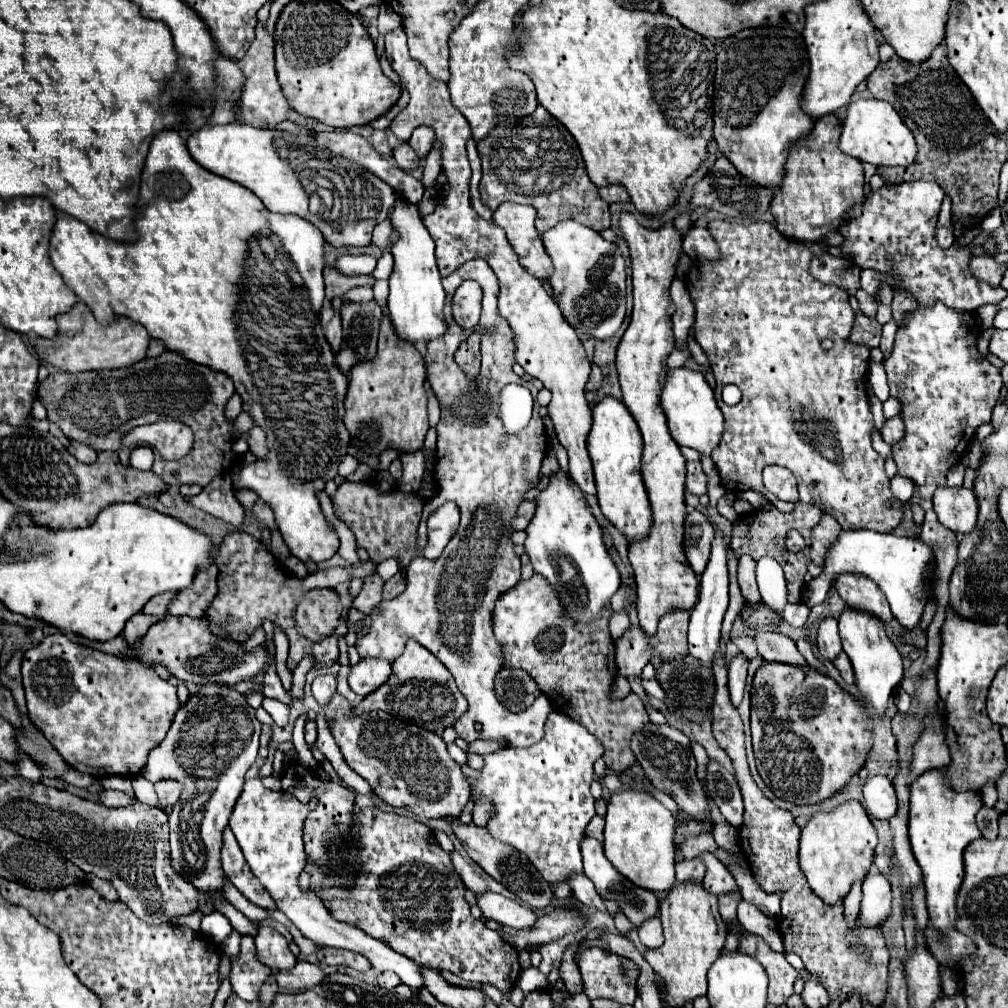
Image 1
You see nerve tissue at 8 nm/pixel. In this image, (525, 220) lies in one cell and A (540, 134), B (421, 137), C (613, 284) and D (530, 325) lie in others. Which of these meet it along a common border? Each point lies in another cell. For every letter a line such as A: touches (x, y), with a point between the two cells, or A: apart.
A: touches (525, 204)
B: apart
C: touches (548, 255)
D: touches (516, 254)

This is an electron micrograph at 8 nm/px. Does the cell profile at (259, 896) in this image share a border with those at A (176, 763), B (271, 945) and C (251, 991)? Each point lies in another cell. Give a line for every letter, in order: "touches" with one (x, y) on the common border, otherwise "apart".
A: touches (220, 854)
B: apart
C: apart

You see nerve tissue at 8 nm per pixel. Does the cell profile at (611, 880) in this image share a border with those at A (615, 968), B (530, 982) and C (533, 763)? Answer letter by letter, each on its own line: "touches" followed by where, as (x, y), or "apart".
A: apart
B: apart
C: touches (581, 853)

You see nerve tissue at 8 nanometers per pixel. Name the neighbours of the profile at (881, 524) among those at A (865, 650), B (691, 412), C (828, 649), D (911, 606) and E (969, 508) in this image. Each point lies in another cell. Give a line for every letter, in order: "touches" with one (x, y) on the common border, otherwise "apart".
A: apart
B: touches (723, 429)
C: apart
D: touches (866, 529)
E: apart

